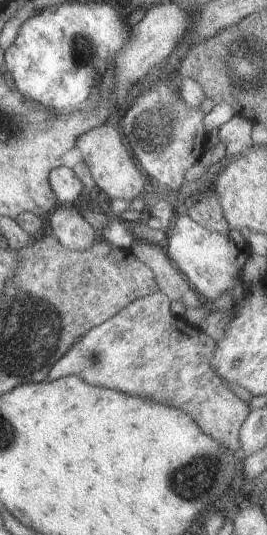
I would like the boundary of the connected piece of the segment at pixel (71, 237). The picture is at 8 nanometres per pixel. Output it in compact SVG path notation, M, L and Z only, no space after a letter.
M58 205L49 215L49 225L62 246L78 252L91 249L98 239L95 229L72 205Z

